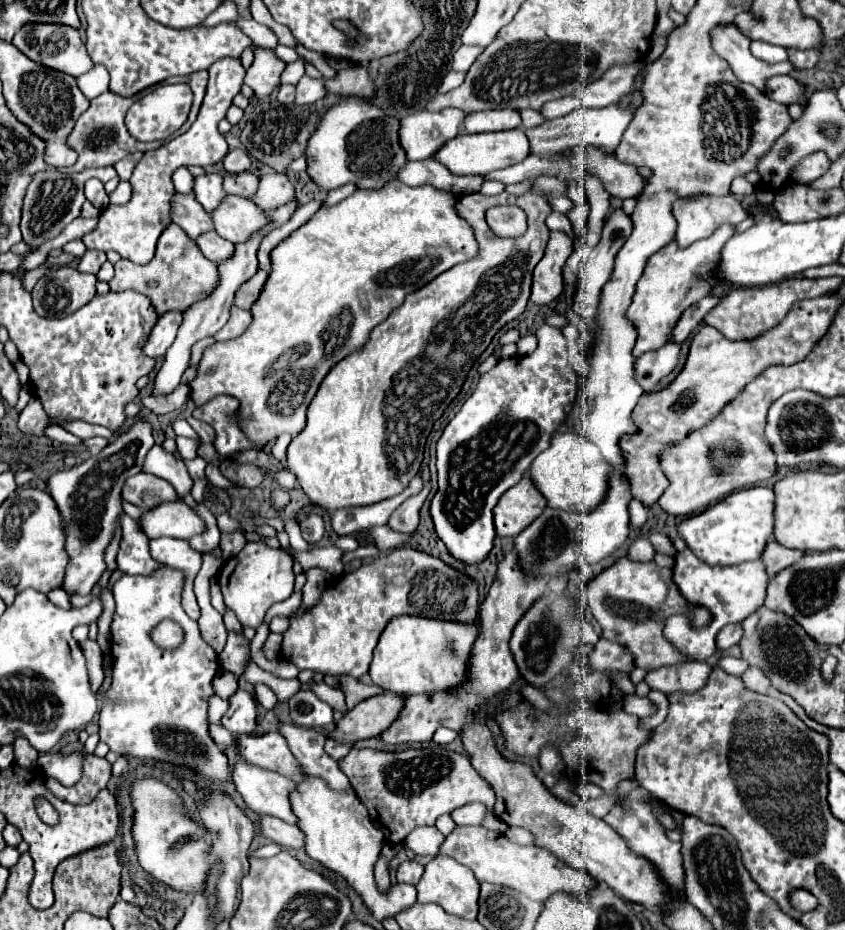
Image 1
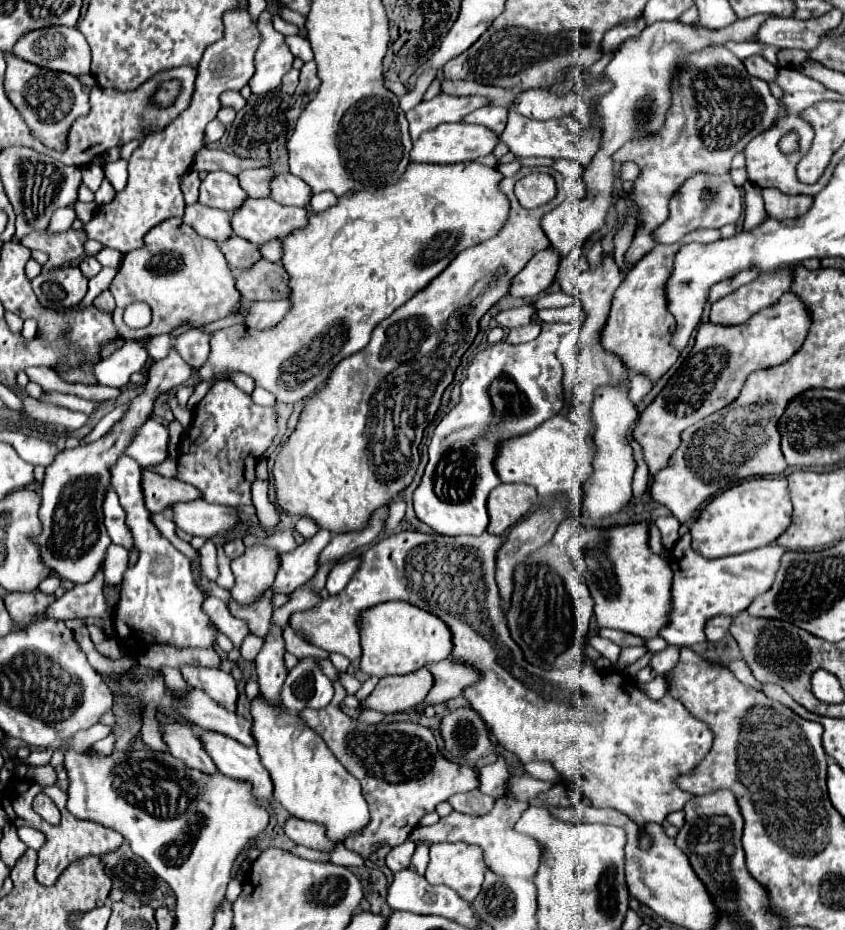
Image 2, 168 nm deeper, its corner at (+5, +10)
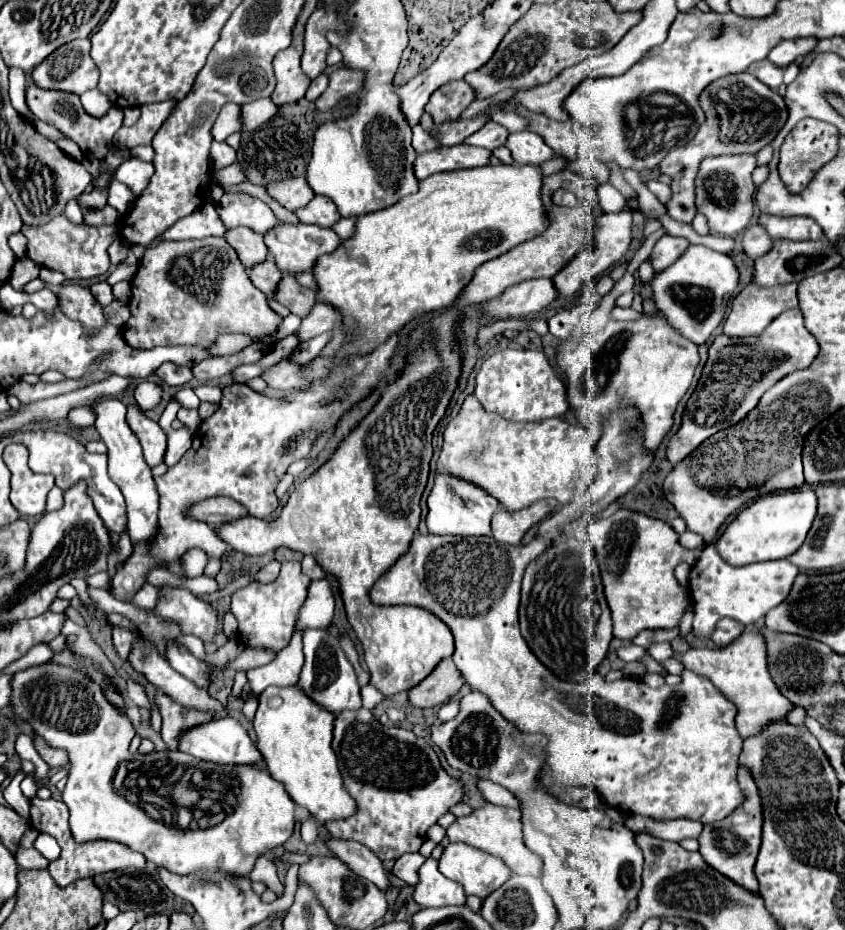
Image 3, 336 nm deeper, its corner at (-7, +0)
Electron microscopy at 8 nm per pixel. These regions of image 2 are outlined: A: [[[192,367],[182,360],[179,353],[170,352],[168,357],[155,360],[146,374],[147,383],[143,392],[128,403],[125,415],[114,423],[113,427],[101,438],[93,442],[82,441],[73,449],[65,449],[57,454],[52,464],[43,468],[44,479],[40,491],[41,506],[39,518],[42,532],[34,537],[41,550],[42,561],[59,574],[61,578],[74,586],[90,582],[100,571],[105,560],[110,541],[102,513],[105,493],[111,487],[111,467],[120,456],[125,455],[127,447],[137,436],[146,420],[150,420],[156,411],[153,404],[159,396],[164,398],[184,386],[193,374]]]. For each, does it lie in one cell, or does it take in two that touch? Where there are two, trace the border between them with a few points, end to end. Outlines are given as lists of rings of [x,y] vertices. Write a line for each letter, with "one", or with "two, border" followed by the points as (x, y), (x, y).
A: one

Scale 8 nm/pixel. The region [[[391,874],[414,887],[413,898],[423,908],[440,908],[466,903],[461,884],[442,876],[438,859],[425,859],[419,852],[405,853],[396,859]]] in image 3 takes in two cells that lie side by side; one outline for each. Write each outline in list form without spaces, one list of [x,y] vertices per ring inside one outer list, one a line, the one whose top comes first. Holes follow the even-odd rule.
[[[419,852],[405,853],[400,858],[396,859],[395,866],[391,870],[391,874],[403,880],[406,885],[415,887],[419,880],[418,870],[419,867],[426,862],[426,859]]]
[[[426,859],[418,870],[419,880],[414,887],[413,898],[423,908],[440,908],[466,903],[466,894],[461,884],[442,876],[438,859]]]

